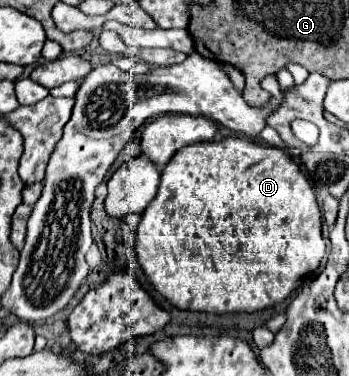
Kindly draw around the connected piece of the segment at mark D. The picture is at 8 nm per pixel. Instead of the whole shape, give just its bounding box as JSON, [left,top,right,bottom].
[105,136,325,314]

